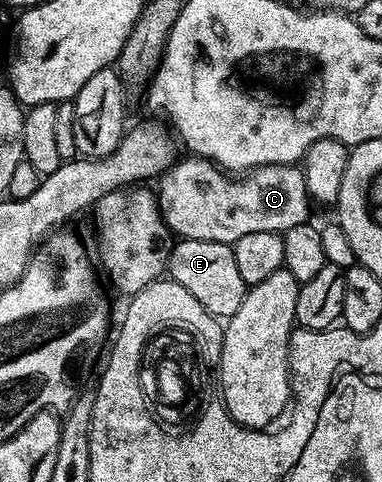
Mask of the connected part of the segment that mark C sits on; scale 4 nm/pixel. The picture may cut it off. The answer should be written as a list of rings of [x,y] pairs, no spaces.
[[[179,158],[156,179],[162,219],[178,239],[232,245],[247,233],[281,233],[311,218],[312,200],[301,166],[264,165],[235,177],[210,159],[185,158]]]

